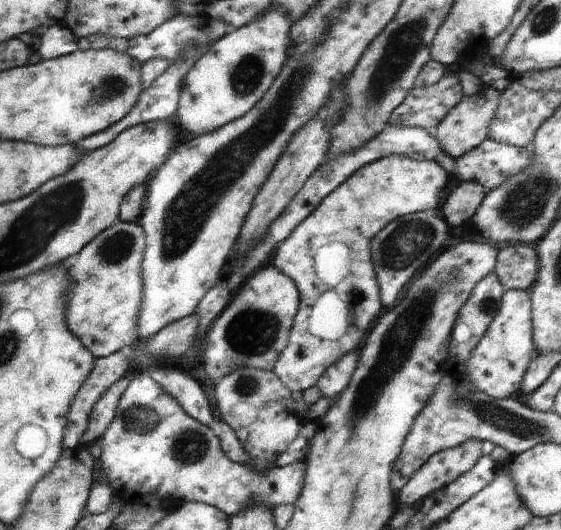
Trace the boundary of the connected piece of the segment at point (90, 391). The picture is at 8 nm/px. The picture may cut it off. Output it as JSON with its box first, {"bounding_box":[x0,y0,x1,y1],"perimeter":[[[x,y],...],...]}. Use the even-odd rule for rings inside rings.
{"bounding_box":[62,351,130,450],"perimeter":[[[122,351],[95,359],[88,377],[82,382],[70,404],[62,440],[64,450],[71,450],[79,445],[95,403],[108,387],[118,382],[130,369],[129,357]]]}

